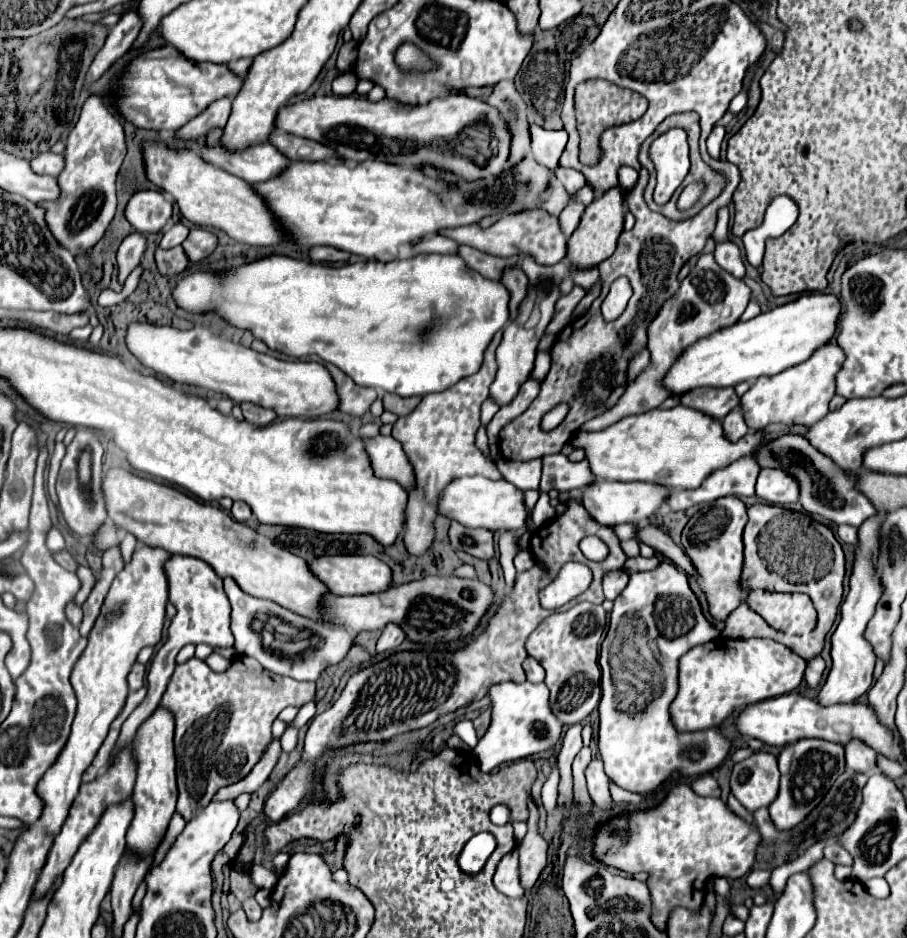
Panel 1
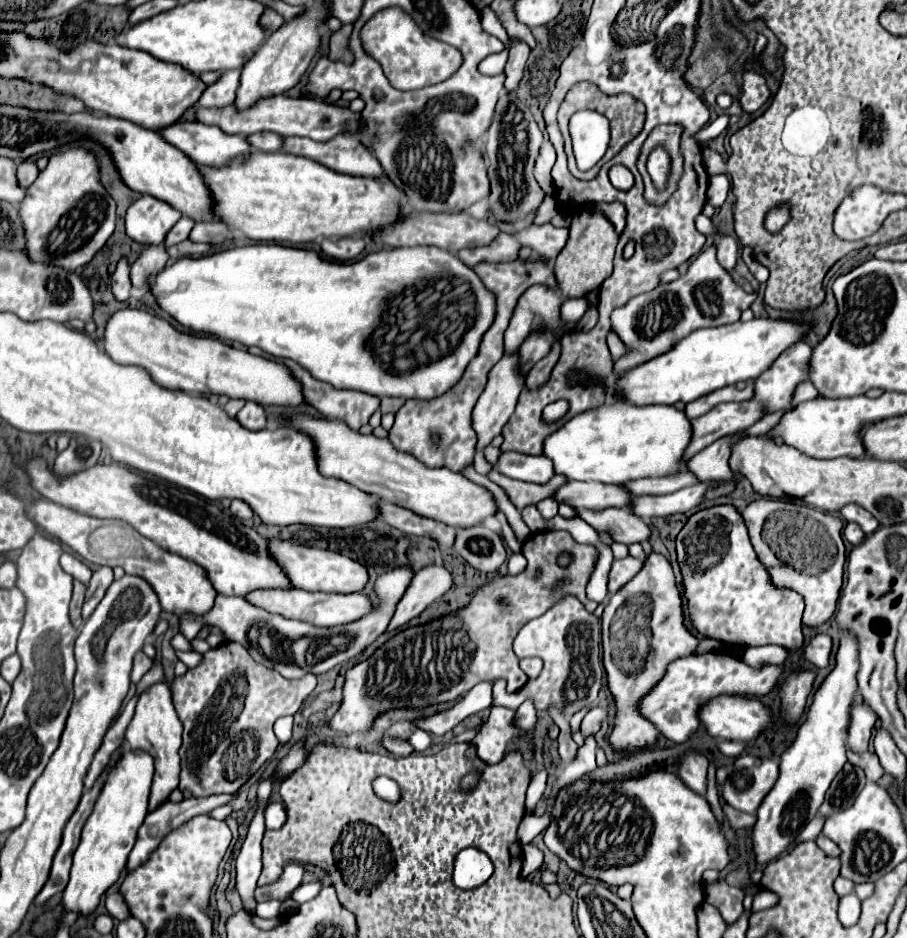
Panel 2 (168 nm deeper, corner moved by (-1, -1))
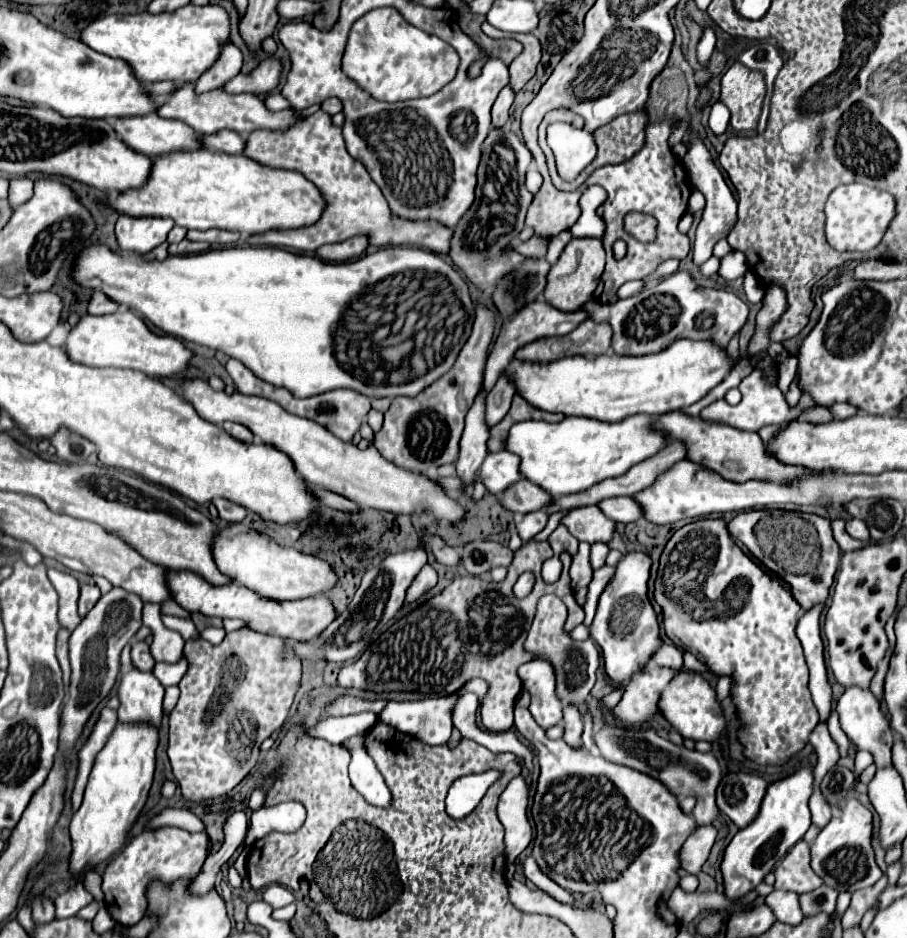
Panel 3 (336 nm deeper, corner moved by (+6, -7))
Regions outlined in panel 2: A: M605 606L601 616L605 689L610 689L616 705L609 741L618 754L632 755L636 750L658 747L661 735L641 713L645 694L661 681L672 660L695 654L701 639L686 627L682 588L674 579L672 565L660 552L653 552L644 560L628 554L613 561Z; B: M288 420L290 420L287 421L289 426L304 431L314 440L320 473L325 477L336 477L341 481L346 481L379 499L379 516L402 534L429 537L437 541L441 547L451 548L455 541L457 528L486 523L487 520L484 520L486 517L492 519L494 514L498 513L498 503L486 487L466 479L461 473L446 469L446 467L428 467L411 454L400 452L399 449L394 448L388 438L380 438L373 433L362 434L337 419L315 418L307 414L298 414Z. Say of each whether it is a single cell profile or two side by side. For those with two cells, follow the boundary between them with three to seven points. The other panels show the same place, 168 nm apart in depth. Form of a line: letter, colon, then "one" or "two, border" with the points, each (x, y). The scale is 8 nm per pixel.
A: two, border (644, 560), (638, 572), (609, 596)
B: two, border (380, 501), (391, 501), (409, 508), (422, 516), (434, 518), (456, 528)

